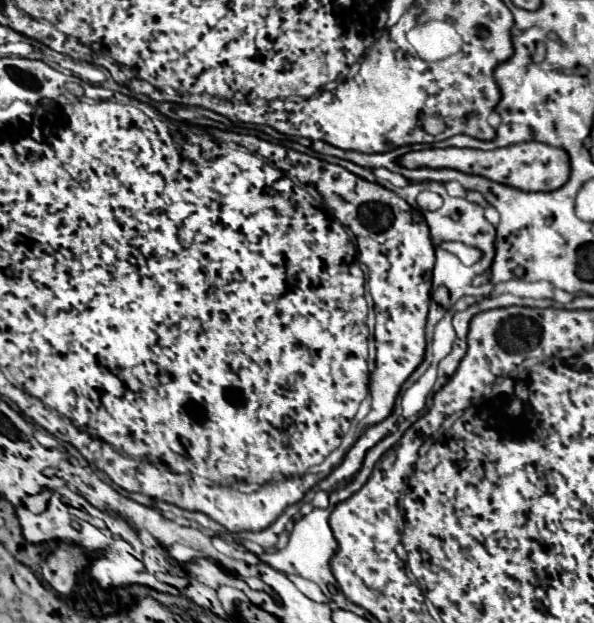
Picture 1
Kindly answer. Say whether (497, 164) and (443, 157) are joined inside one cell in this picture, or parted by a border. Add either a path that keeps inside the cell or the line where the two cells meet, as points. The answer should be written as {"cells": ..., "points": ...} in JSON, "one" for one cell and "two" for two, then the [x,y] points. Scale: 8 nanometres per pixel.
{"cells":"one","points":[[470,159]]}

